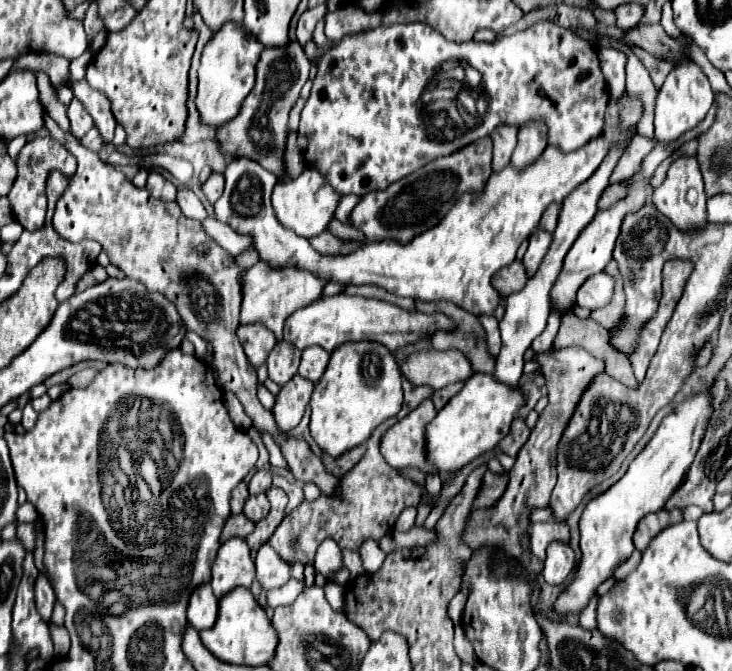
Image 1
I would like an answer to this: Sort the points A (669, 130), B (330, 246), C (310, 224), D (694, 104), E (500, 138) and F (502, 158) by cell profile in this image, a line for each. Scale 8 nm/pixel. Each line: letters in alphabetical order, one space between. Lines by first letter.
A D
B
C
E F

